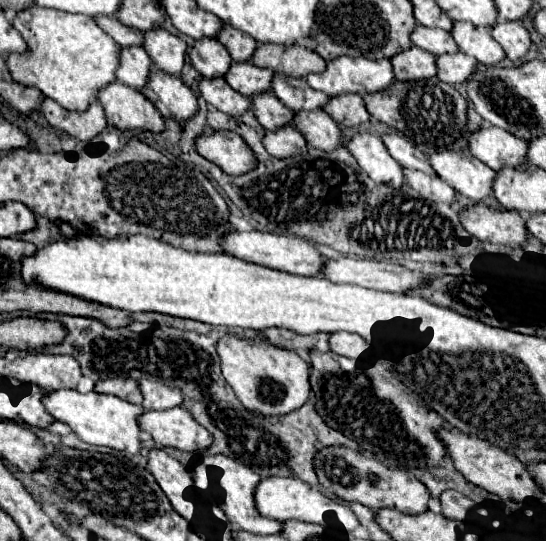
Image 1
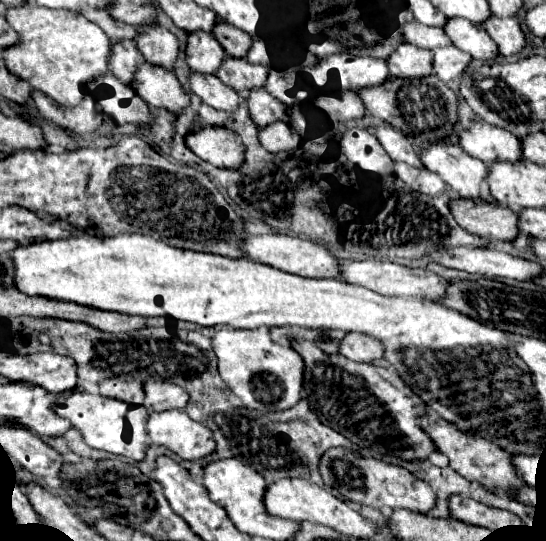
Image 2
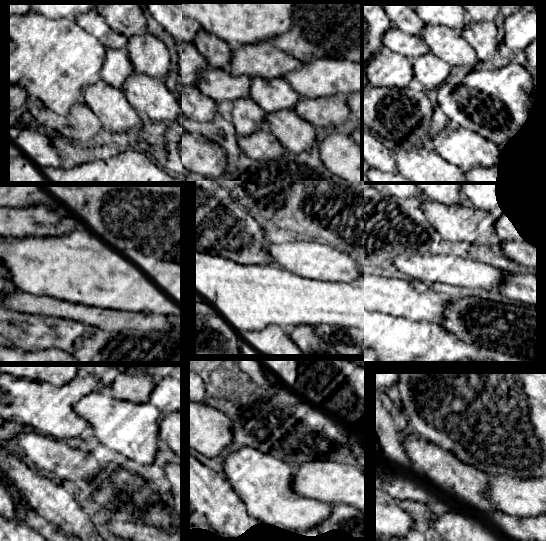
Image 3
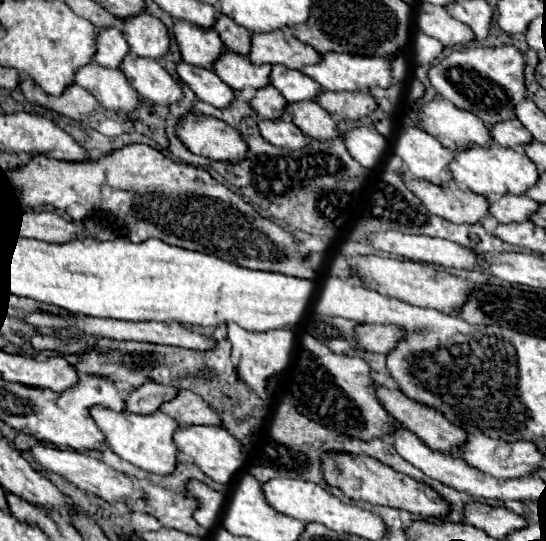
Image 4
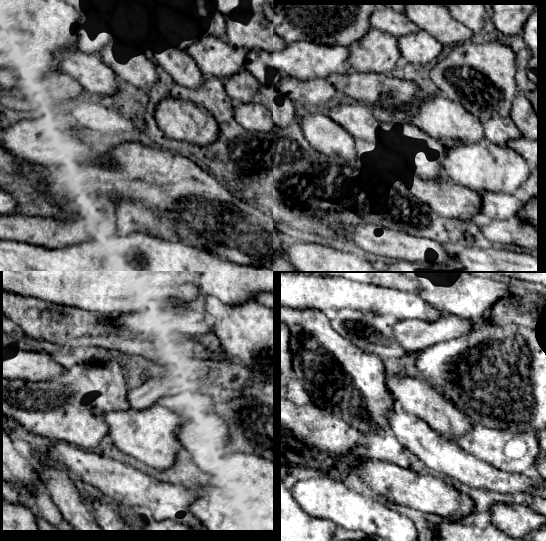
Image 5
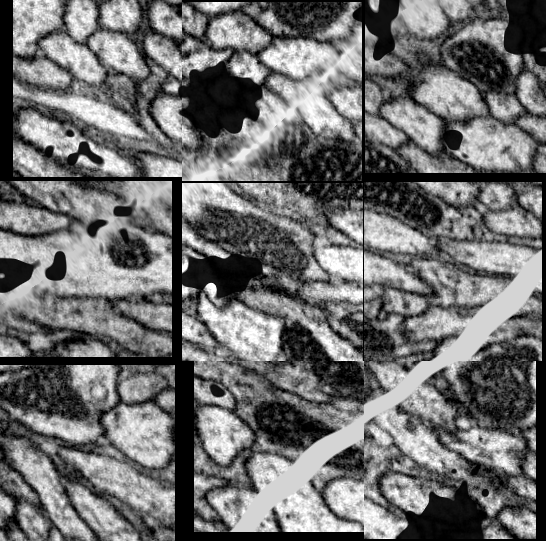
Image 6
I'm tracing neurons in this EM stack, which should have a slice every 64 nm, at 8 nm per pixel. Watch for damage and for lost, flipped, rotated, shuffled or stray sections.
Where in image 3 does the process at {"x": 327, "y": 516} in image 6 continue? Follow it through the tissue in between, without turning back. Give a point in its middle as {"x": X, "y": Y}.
{"x": 266, "y": 485}

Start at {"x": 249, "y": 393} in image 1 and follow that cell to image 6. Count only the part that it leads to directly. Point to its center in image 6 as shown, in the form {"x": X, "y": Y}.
{"x": 254, "y": 336}

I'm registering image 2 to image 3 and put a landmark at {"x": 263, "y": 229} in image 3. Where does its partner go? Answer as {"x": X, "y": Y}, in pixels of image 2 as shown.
{"x": 257, "y": 226}

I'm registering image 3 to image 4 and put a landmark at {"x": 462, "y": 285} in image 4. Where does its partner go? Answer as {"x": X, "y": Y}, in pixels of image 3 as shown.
{"x": 458, "y": 302}

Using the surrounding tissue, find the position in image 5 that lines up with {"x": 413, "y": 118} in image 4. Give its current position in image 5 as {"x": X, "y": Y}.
{"x": 421, "y": 122}

